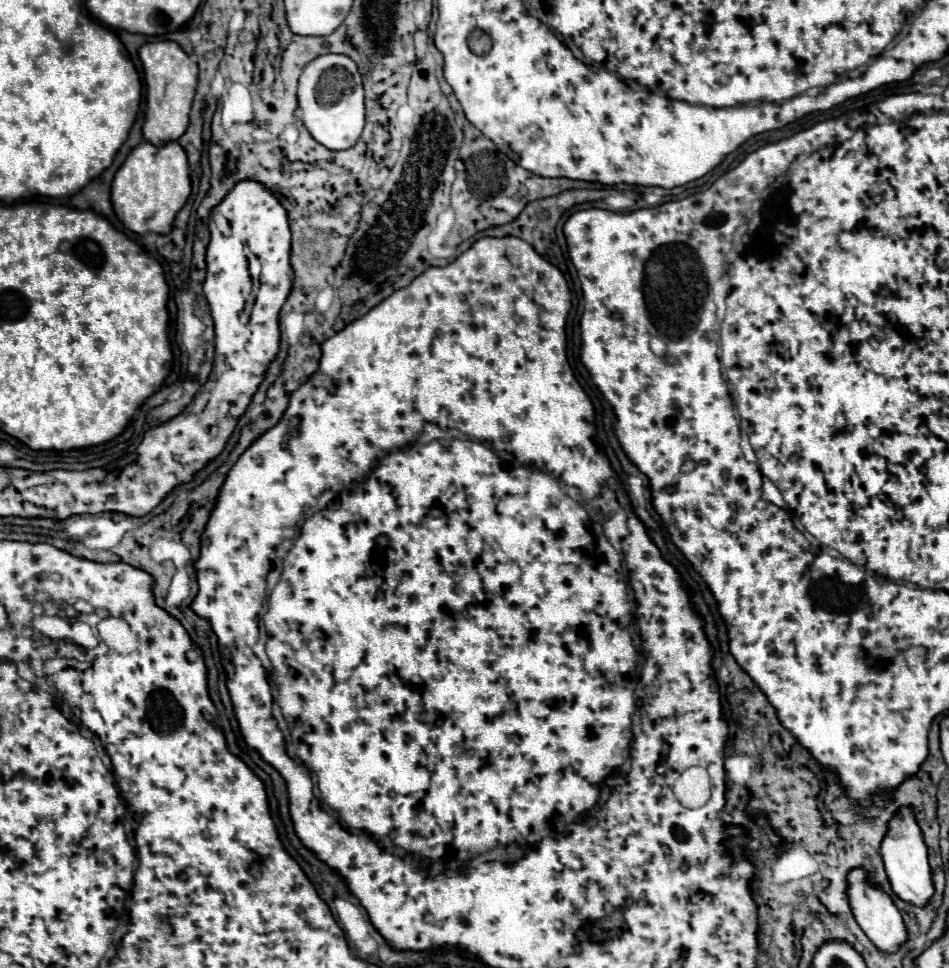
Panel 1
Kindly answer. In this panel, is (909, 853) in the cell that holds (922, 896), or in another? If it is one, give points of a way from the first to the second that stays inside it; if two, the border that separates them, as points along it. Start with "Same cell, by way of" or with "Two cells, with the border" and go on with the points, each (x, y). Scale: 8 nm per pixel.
Same cell, by way of (915, 874)

